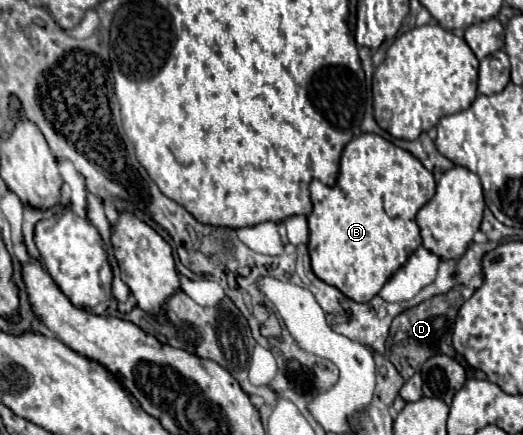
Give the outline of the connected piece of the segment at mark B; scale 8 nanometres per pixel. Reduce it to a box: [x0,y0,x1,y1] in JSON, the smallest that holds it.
[308,133,436,303]

